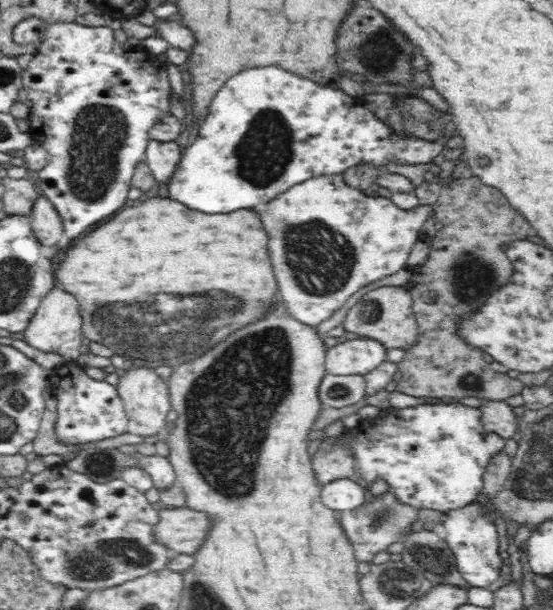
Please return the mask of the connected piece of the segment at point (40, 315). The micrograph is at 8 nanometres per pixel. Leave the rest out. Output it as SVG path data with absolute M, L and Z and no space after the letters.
M53 288L38 305L29 327L24 331L24 339L29 345L41 351L59 353L68 362L76 362L81 355L79 349L83 345L82 341L84 338L81 317L82 315L79 315L79 305L77 305L75 297L65 293L65 291L59 291L58 288Z

